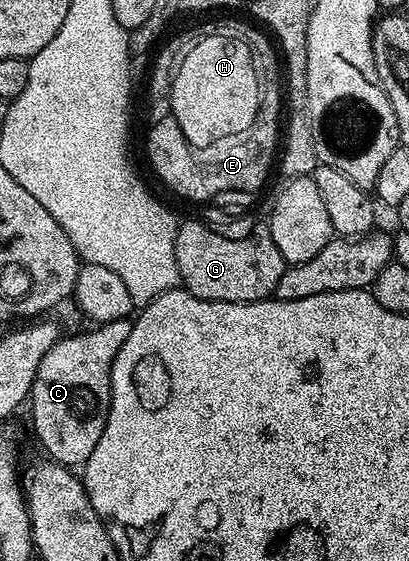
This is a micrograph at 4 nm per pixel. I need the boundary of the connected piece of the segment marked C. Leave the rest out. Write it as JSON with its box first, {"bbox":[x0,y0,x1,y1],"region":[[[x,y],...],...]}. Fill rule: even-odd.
{"bbox":[31,320,131,466],"region":[[[116,320],[90,327],[90,332],[77,332],[61,339],[43,354],[31,393],[33,432],[45,447],[44,455],[66,466],[84,466],[91,458],[103,426],[107,422],[111,402],[111,366],[119,346],[131,334],[129,320]]]}

